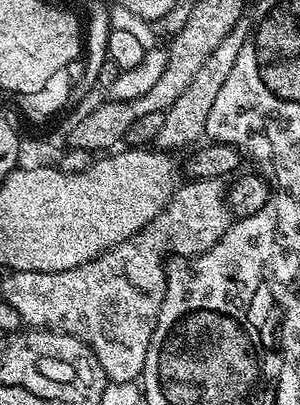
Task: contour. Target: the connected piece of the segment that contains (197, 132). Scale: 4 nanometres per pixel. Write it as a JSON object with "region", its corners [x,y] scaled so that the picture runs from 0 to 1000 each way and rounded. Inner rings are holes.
{"region":[[[820,47],[797,49],[790,64],[777,64],[777,74],[763,74],[763,84],[750,84],[750,96],[723,111],[723,123],[710,123],[710,133],[697,133],[697,143],[683,143],[683,153],[670,153],[670,173],[657,173],[657,183],[643,183],[643,202],[630,202],[630,212],[617,212],[603,242],[590,242],[590,252],[577,252],[577,262],[563,262],[543,279],[550,304],[537,311],[537,323],[517,343],[513,363],[520,368],[560,380],[583,380],[593,378],[593,365],[627,363],[623,368],[633,368],[690,336],[697,272],[707,267],[713,247],[723,244],[737,212],[750,212],[750,193],[763,193],[763,180],[777,175],[777,153],[790,153],[790,133],[803,133],[803,114],[817,114],[823,86],[833,81],[837,59]]]}

